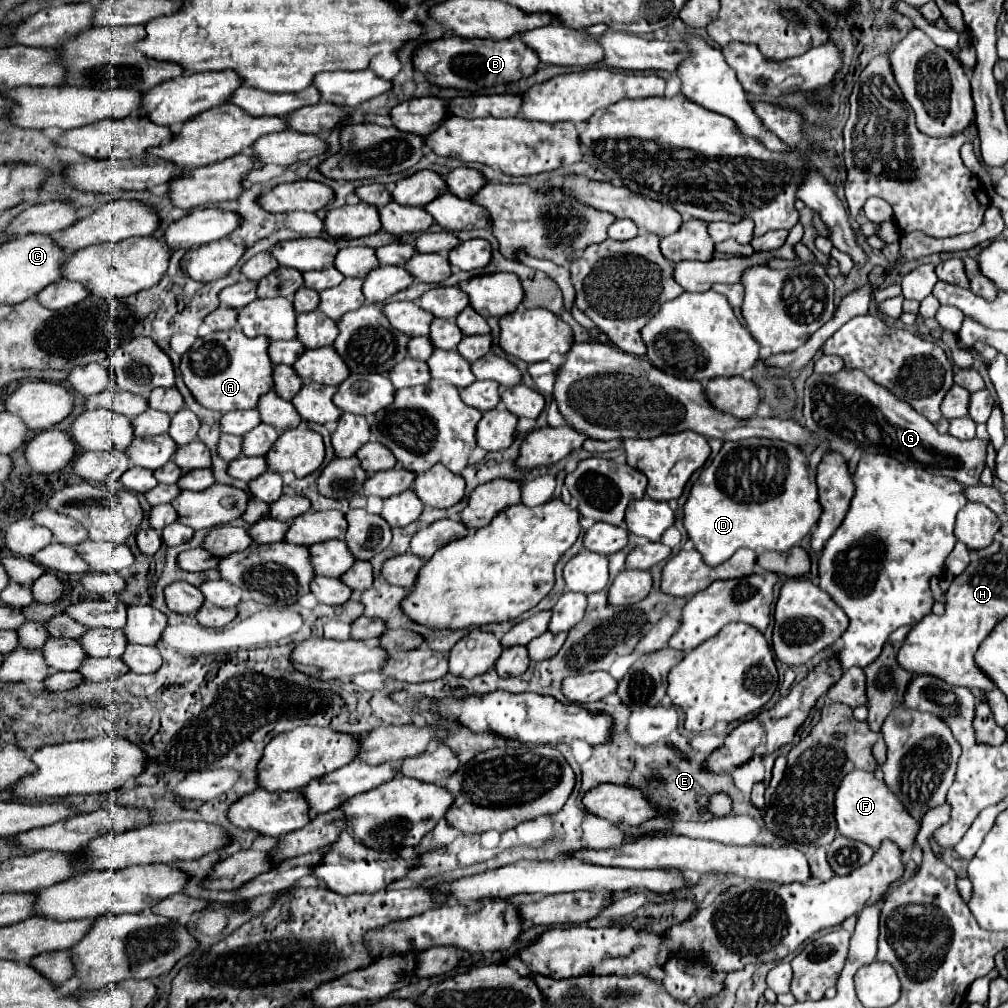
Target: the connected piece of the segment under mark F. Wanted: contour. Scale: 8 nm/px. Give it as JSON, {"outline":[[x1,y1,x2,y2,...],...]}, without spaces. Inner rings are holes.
{"outline":[[851,771,841,781,841,787,835,793,835,821,841,835,857,839,873,849,877,849,883,839,889,839,897,843,901,851,907,851,915,845,915,837,921,829,921,821,913,819,913,815,901,807,901,801,889,791,887,783,875,779,875,775,867,771]]}

